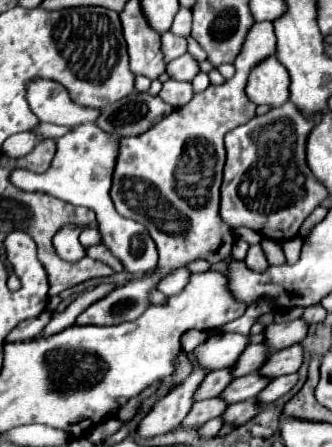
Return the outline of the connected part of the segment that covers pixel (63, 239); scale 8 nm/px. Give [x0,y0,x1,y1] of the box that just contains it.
[52,224,86,261]

